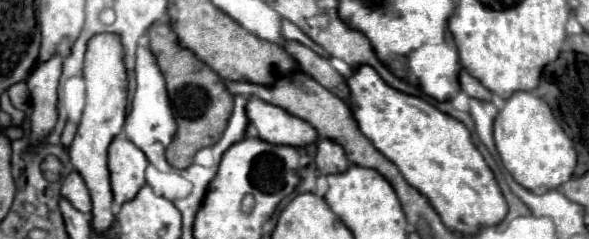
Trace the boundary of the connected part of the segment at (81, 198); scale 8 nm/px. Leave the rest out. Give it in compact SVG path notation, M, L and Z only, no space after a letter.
M72 171L64 183L62 183L62 197L66 197L78 211L82 213L90 213L92 211L92 199L90 199L90 193L88 193L88 187L86 183L82 181L82 175L78 171Z

